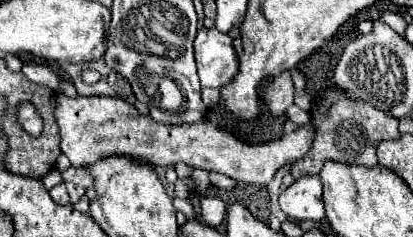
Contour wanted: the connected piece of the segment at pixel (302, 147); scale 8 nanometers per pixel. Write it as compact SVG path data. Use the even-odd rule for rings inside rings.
M59 96L55 118L61 134L61 152L75 168L91 166L97 160L109 156L125 156L135 162L149 164L153 168L183 162L191 168L219 172L237 182L247 184L267 184L283 164L291 164L293 160L303 158L313 142L313 126L309 122L303 128L291 132L289 136L271 140L267 144L249 146L239 142L233 134L215 128L207 120L199 120L185 126L169 126L155 122L151 116L141 116L135 106L115 96Z

